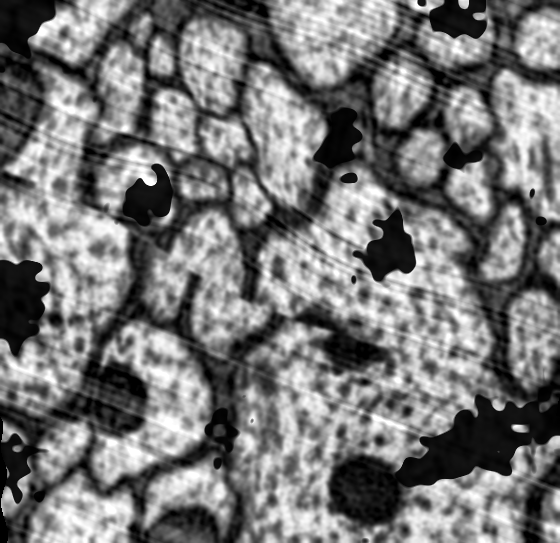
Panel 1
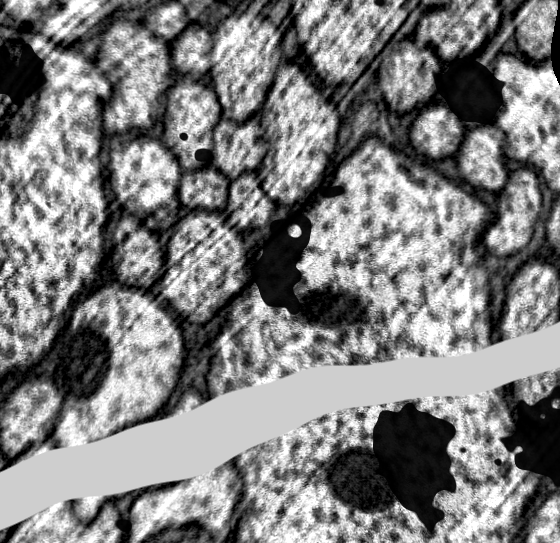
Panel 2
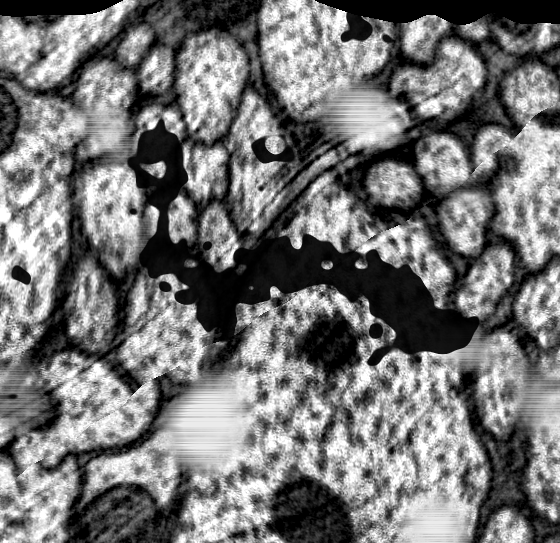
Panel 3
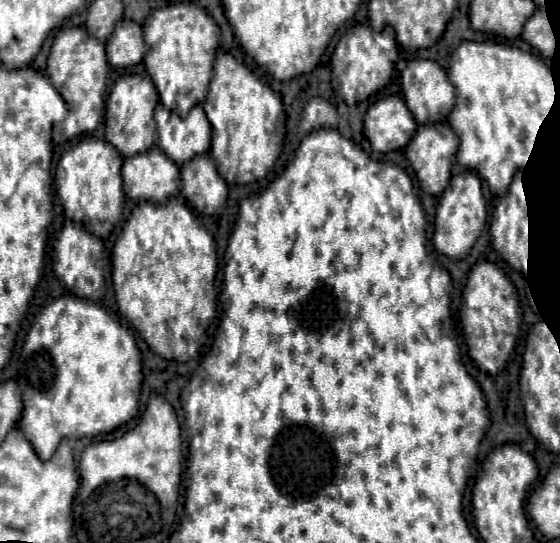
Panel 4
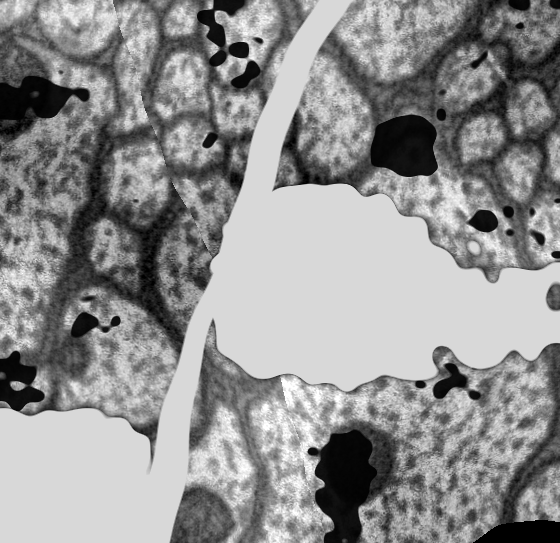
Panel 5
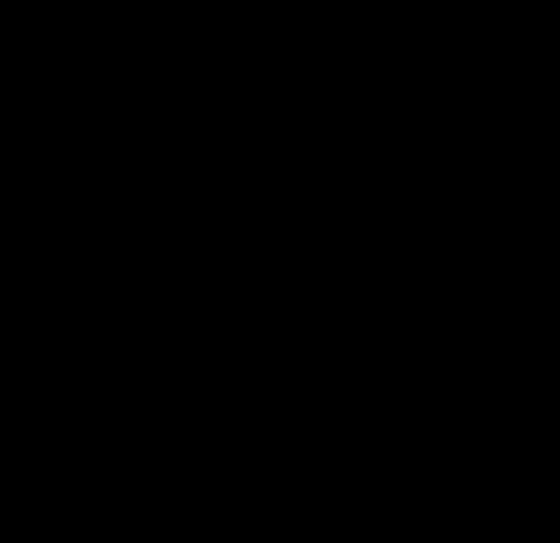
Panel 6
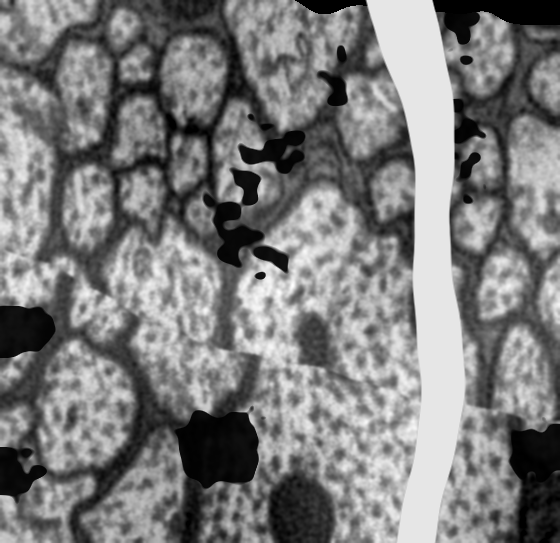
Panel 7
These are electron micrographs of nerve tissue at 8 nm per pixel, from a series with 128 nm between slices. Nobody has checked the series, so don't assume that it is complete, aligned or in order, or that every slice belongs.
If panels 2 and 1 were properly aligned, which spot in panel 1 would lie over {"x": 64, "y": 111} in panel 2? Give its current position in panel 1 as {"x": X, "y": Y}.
{"x": 52, "y": 136}

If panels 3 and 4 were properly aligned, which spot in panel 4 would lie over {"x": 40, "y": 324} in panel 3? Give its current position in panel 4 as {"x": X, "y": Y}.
{"x": 37, "y": 273}

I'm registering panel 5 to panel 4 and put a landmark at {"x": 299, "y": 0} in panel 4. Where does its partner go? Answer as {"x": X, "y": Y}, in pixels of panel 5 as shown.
{"x": 408, "y": 6}

